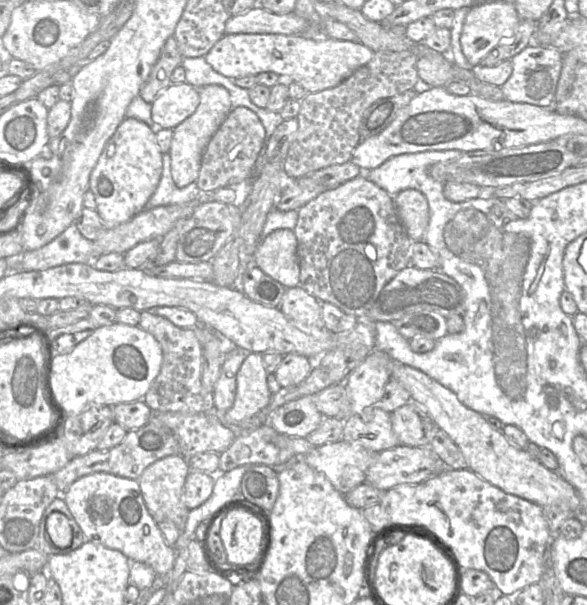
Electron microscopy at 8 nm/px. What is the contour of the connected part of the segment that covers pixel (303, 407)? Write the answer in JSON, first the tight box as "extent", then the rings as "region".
{"extent":[268,396,323,437],"region":[[[303,396],[275,409],[268,423],[279,433],[290,437],[306,437],[323,421],[312,396]]]}

